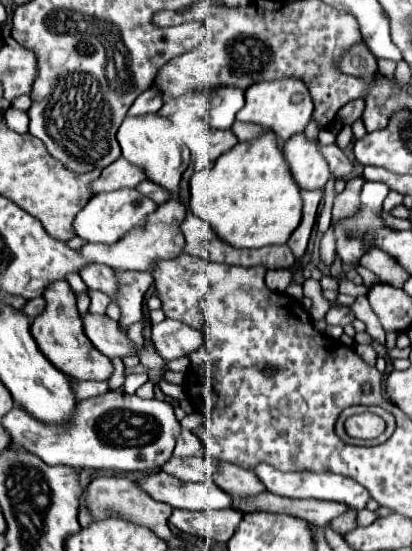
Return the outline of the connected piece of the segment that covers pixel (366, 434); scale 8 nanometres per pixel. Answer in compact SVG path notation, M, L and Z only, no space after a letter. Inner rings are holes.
M374 413L352 415L346 421L346 433L350 437L358 437L358 439L376 439L378 435L382 435L384 429L386 429L386 423Z

